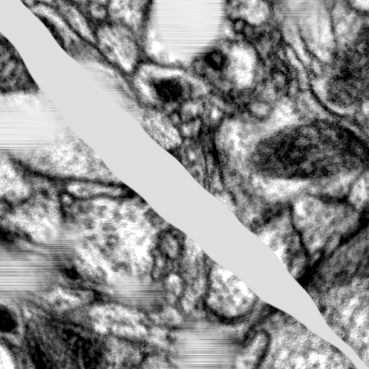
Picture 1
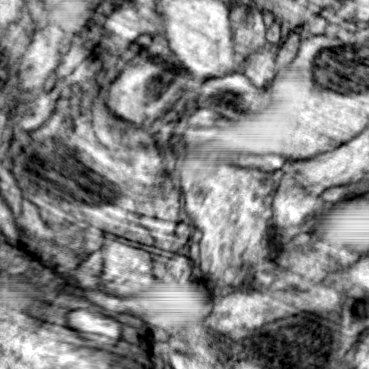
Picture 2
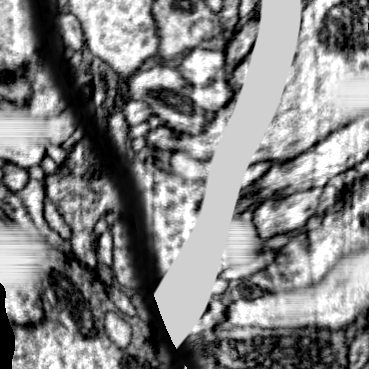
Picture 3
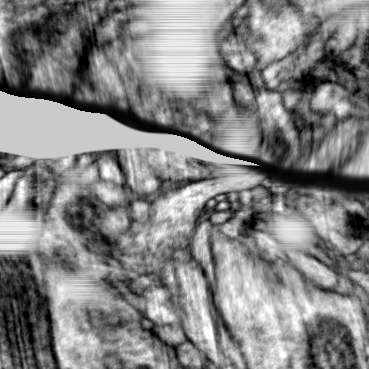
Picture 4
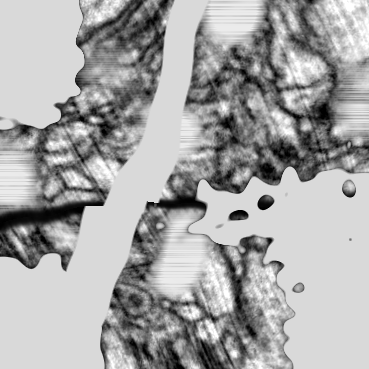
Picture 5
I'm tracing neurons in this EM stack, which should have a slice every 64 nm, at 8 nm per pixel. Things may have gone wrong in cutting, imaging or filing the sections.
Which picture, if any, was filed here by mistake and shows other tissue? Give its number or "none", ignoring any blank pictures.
none

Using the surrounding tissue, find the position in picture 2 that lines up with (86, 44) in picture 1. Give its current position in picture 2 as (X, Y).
(286, 68)

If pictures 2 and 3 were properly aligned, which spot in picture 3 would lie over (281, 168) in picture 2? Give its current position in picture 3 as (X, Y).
(263, 177)

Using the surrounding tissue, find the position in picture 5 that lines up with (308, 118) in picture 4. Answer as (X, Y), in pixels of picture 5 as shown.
(323, 144)

